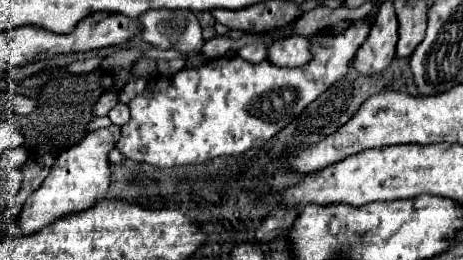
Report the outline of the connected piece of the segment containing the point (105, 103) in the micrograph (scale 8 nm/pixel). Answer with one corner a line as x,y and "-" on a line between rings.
103,93
101,99
97,101
97,107
95,107
95,115
107,115
115,105
119,103
119,97
115,93

